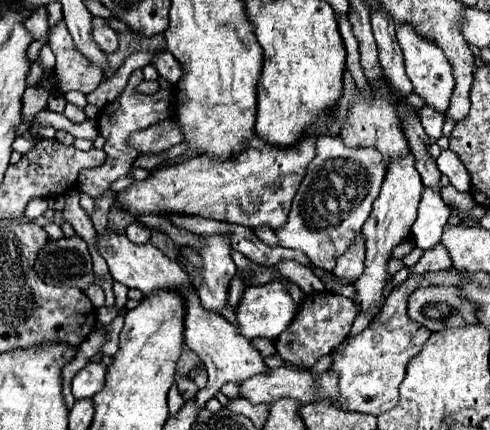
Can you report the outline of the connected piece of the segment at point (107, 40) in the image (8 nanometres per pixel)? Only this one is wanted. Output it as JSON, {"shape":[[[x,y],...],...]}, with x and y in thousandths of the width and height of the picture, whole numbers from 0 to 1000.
{"shape":[[[192,42],[192,93],[196,102],[216,121],[216,126],[229,126],[241,116],[241,74],[233,74],[216,51],[212,42]]]}

